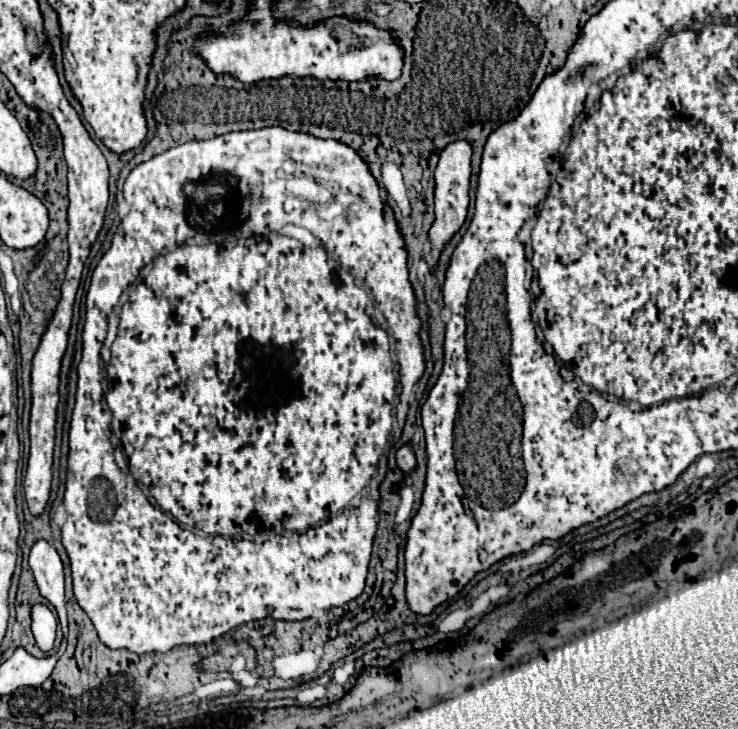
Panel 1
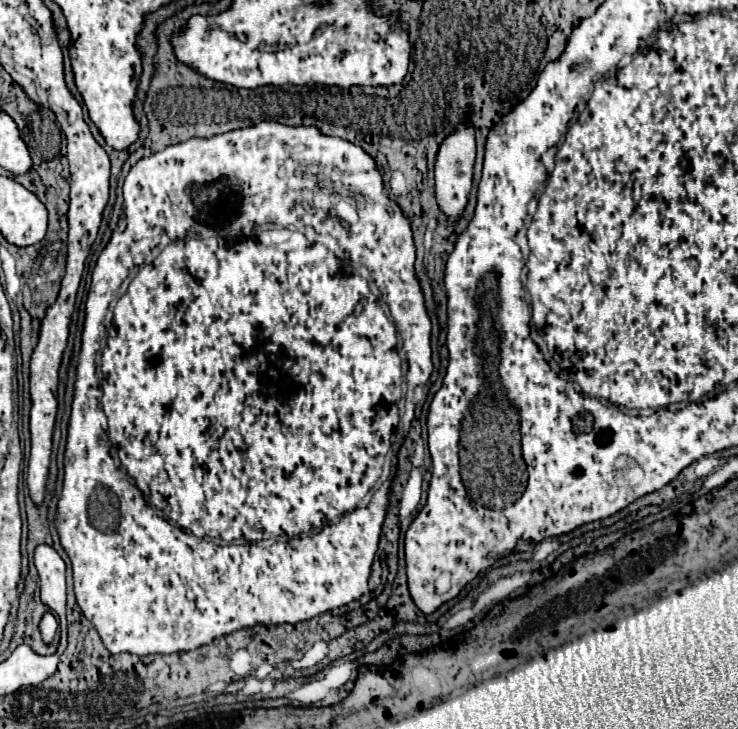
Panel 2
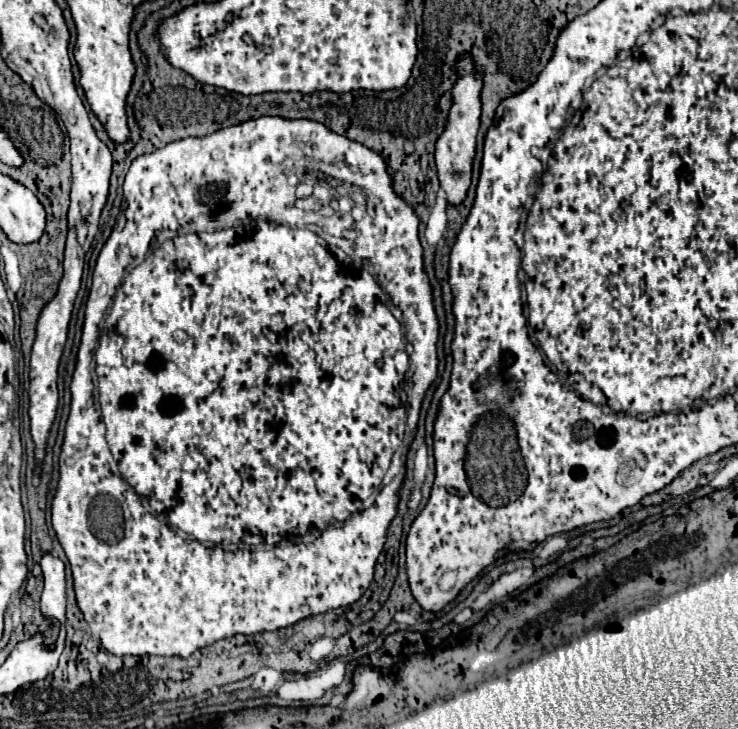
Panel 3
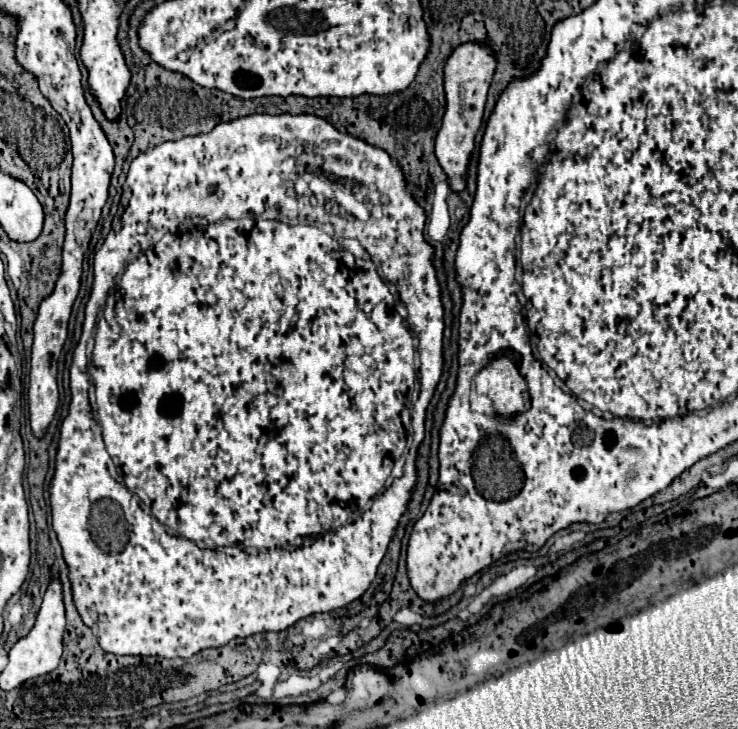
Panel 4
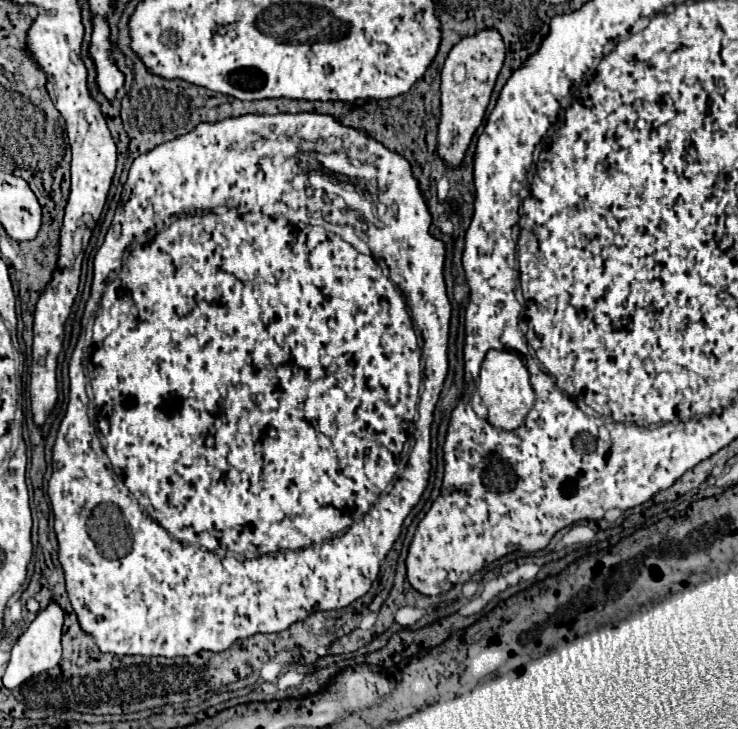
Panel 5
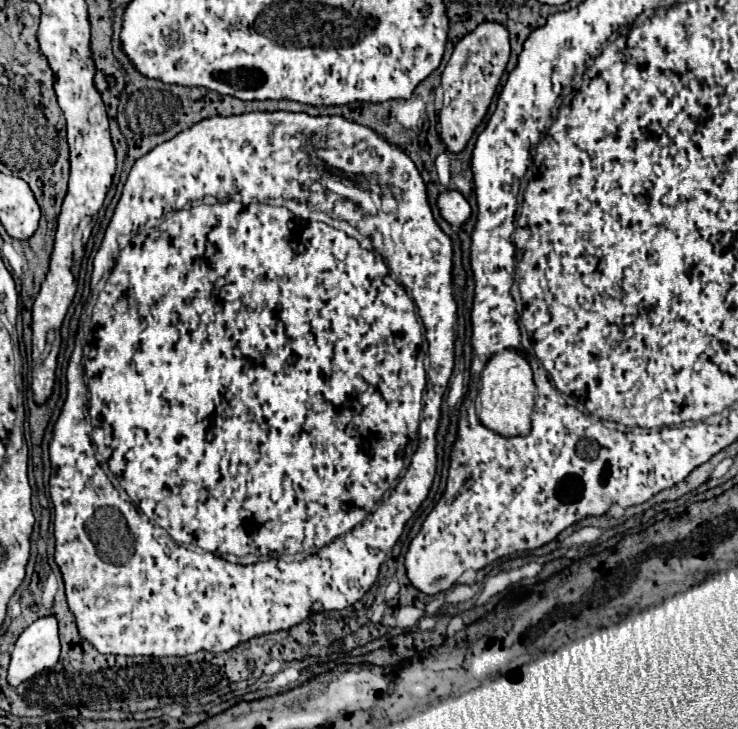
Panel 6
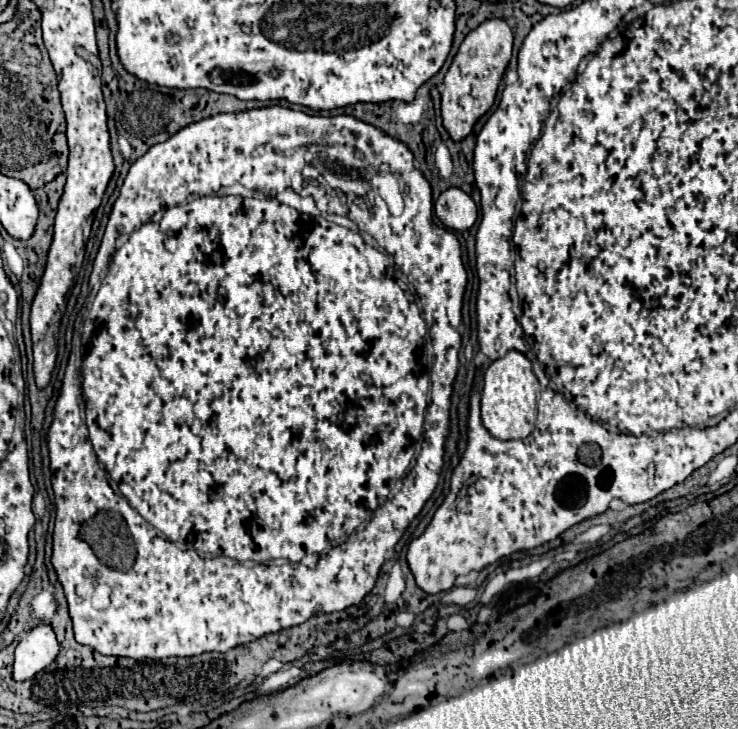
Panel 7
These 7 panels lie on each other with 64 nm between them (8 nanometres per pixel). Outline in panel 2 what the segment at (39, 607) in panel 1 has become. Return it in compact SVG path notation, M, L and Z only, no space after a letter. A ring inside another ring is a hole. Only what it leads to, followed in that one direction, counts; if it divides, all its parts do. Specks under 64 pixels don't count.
M44 614L42 622L40 622L40 632L42 632L42 640L44 640L46 644L48 644L48 642L52 642L56 628L58 628L56 618L54 618L52 614Z

